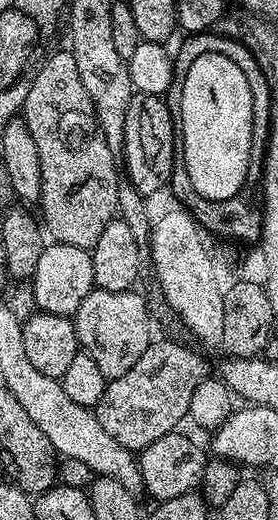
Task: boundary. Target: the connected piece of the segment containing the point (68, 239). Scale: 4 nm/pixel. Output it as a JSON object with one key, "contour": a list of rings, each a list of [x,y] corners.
{"contour":[[[69,49],[55,52],[38,69],[37,76],[29,79],[29,92],[23,118],[27,129],[31,129],[31,137],[35,137],[35,145],[39,149],[39,165],[43,169],[43,189],[39,209],[43,211],[41,215],[44,230],[52,242],[75,245],[79,249],[89,251],[99,241],[103,229],[107,229],[109,222],[118,214],[119,159],[107,147],[107,141],[104,140],[93,110],[92,99],[88,96],[75,57]]]}

